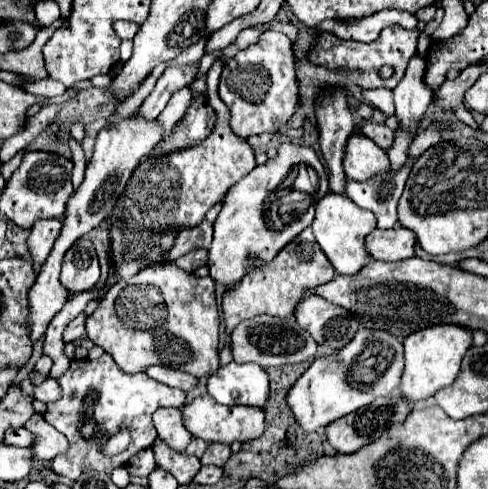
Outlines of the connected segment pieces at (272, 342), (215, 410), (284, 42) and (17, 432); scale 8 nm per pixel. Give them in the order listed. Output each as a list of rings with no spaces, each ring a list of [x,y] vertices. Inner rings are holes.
[[[254,316],[250,320],[242,320],[234,332],[230,334],[230,346],[232,346],[232,356],[234,362],[244,364],[244,362],[256,362],[262,368],[270,366],[284,366],[284,364],[296,364],[302,360],[308,360],[316,352],[316,342],[312,336],[302,330],[292,316],[288,318],[274,318],[274,316]]]
[[[204,394],[194,398],[190,404],[182,408],[182,418],[184,426],[188,432],[196,438],[202,438],[206,442],[222,442],[222,444],[232,444],[232,442],[248,442],[254,438],[260,438],[264,432],[264,412],[260,408],[226,408],[224,404],[218,404],[212,396]]]
[[[266,30],[258,44],[240,50],[224,64],[220,76],[220,98],[230,108],[230,128],[236,136],[248,138],[254,134],[278,132],[302,106],[292,40],[282,32]]]
[[[8,428],[6,436],[4,436],[4,442],[12,444],[12,446],[28,448],[28,446],[34,444],[34,436],[26,428]]]

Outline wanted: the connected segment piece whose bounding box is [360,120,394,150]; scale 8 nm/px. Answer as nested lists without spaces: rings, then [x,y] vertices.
[[[362,122],[360,124],[360,130],[362,134],[366,134],[368,138],[372,138],[380,148],[388,150],[392,146],[392,140],[394,140],[394,132],[386,126],[386,124],[378,124],[378,122]]]

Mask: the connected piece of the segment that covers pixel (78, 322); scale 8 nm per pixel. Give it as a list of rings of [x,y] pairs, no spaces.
[[[78,314],[74,318],[72,324],[68,324],[66,332],[64,332],[64,342],[74,342],[74,340],[80,340],[86,336],[86,314]]]

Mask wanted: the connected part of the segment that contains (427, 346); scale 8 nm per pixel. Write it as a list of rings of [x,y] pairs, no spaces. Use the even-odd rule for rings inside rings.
[[[432,324],[426,330],[422,328],[406,336],[404,340],[406,368],[400,384],[402,396],[410,402],[416,402],[434,396],[440,388],[452,384],[458,376],[460,362],[470,346],[472,346],[472,332],[470,328],[462,328],[460,324]]]

